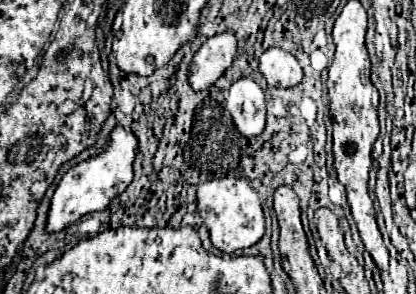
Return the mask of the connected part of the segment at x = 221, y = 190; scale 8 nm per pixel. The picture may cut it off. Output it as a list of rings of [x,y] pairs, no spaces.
[[[224,177],[198,185],[198,213],[210,231],[214,247],[224,253],[234,253],[252,247],[264,235],[264,215],[258,193],[250,187],[246,179]]]

